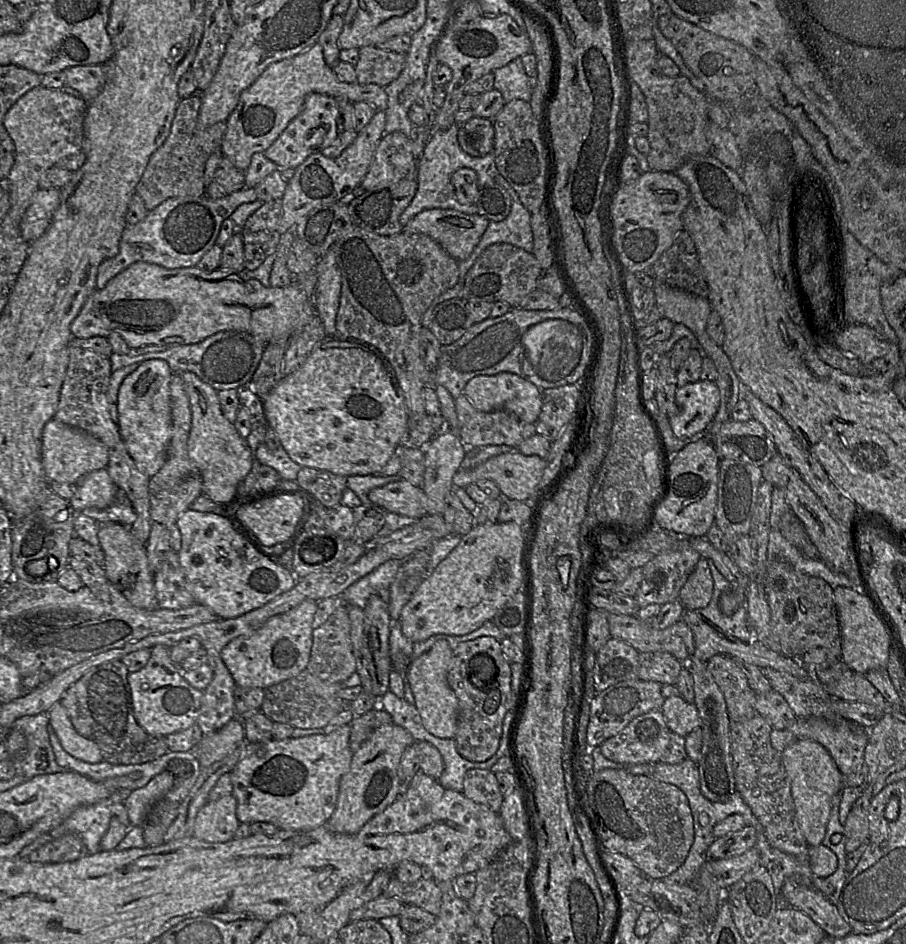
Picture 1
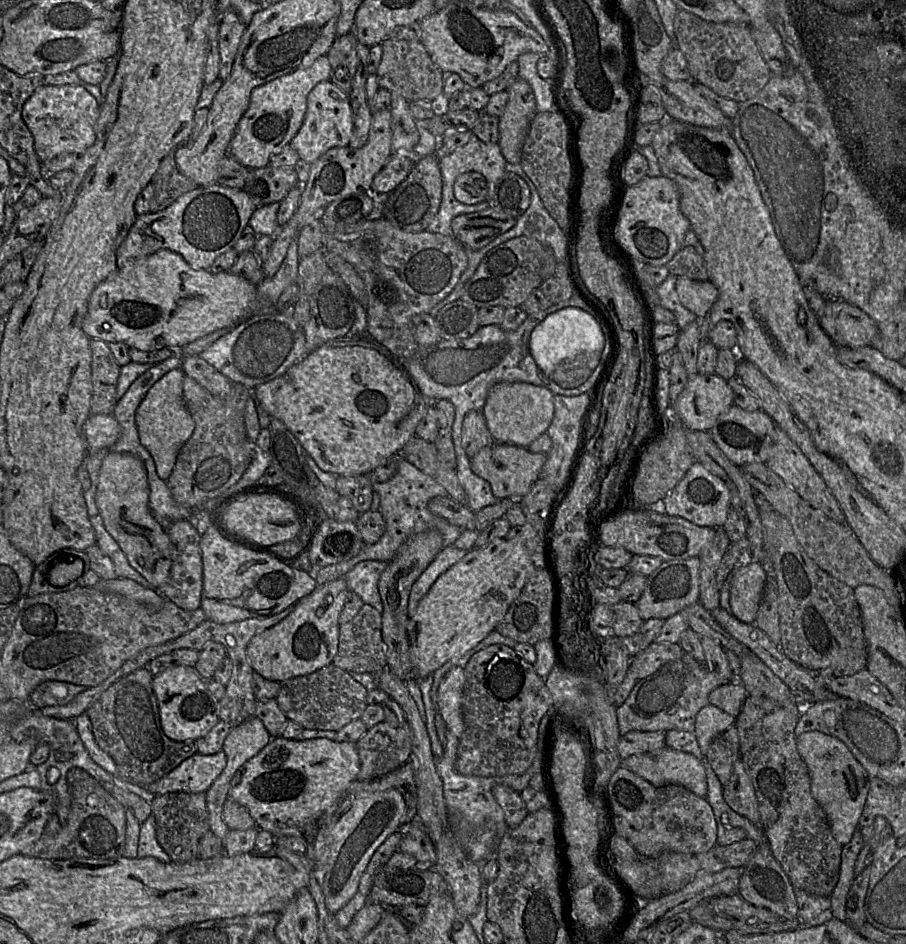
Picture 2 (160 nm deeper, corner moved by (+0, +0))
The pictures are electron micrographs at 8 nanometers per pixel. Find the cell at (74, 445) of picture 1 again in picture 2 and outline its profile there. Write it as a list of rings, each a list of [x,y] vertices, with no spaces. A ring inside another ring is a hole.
[[[91,414],[83,425],[83,435],[88,454],[92,454],[109,450],[118,441],[121,428],[112,414]]]

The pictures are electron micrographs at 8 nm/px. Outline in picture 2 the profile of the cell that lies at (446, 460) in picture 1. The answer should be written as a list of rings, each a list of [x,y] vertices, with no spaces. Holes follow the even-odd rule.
[[[471,410],[464,418],[461,432],[461,446],[471,459],[480,449],[495,443],[482,410]]]

